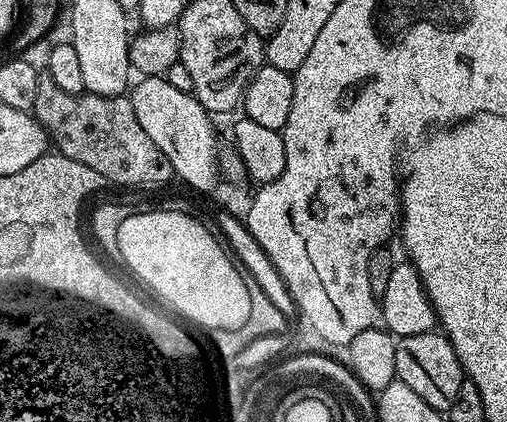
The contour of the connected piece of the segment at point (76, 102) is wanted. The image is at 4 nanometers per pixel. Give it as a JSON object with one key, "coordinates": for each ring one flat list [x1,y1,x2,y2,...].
{"coordinates":[[46,72,40,73,34,116,47,130,48,139,60,154,93,168,104,183,115,186,163,186,173,178,168,157,141,128,130,97,61,92]]}

